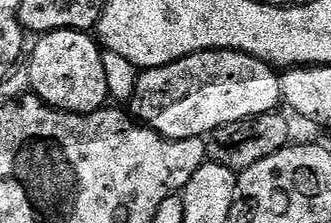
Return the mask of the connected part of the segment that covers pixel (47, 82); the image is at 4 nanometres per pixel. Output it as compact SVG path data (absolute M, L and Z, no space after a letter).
M51 31L40 38L35 48L30 48L31 67L29 66L29 87L39 100L56 107L59 111L71 111L75 115L88 115L94 111L104 110L108 102L107 86L105 85L105 65L100 44L86 31Z

